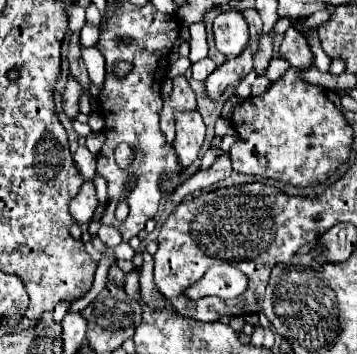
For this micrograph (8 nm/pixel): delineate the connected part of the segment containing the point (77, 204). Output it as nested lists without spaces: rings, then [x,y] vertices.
[[[85,182],[79,190],[79,194],[71,200],[71,216],[83,224],[89,222],[95,208],[97,208],[99,200],[97,200],[97,192],[95,192],[95,184],[93,182]]]

